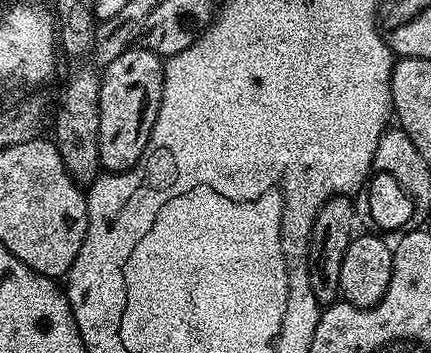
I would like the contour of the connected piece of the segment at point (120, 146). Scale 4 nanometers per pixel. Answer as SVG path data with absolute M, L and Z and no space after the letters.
M147 48L132 49L125 49L122 56L103 67L100 78L97 148L99 165L108 172L131 170L140 161L148 137L152 135L152 126L160 110L160 98L164 94L161 55Z

